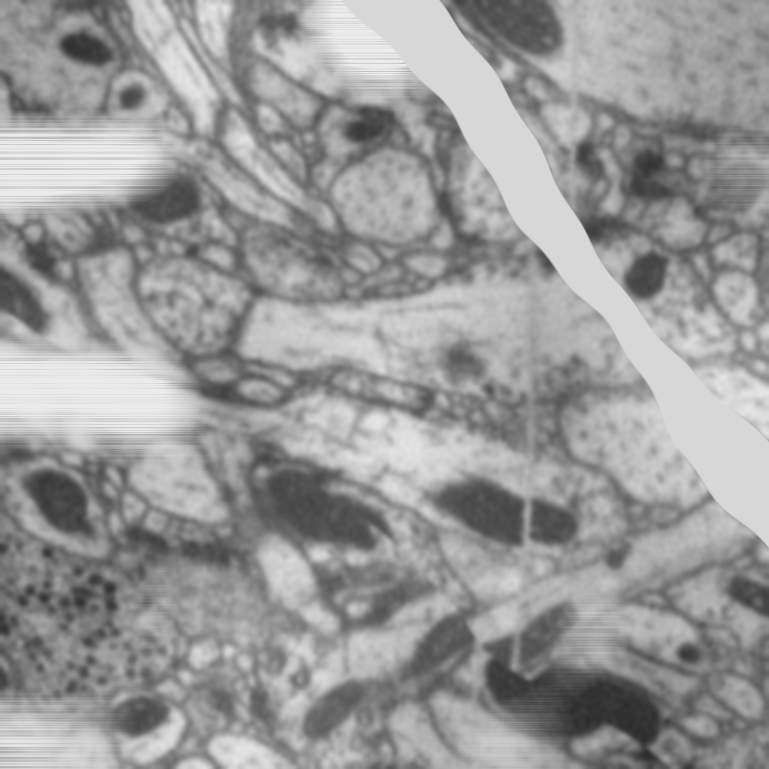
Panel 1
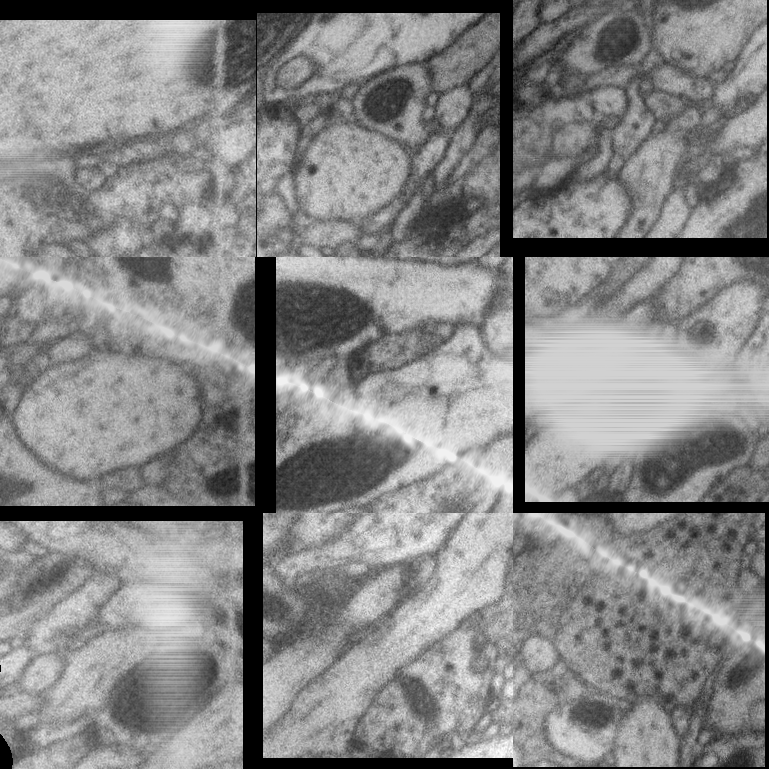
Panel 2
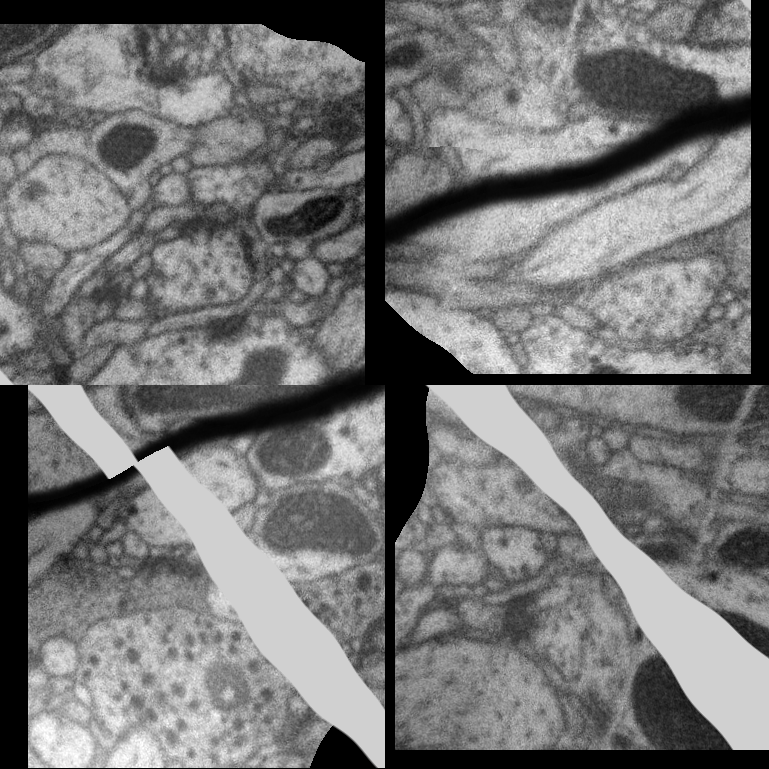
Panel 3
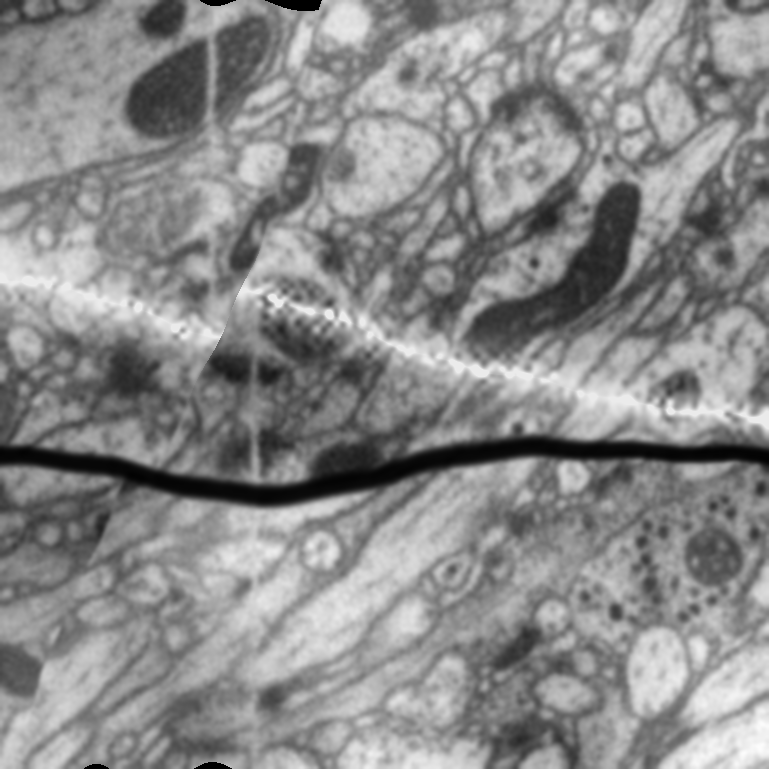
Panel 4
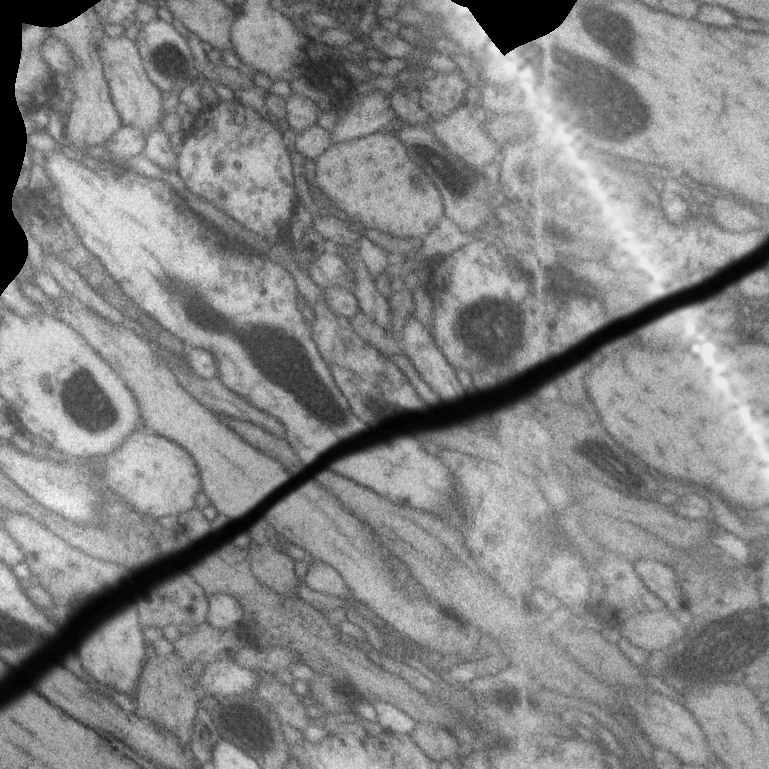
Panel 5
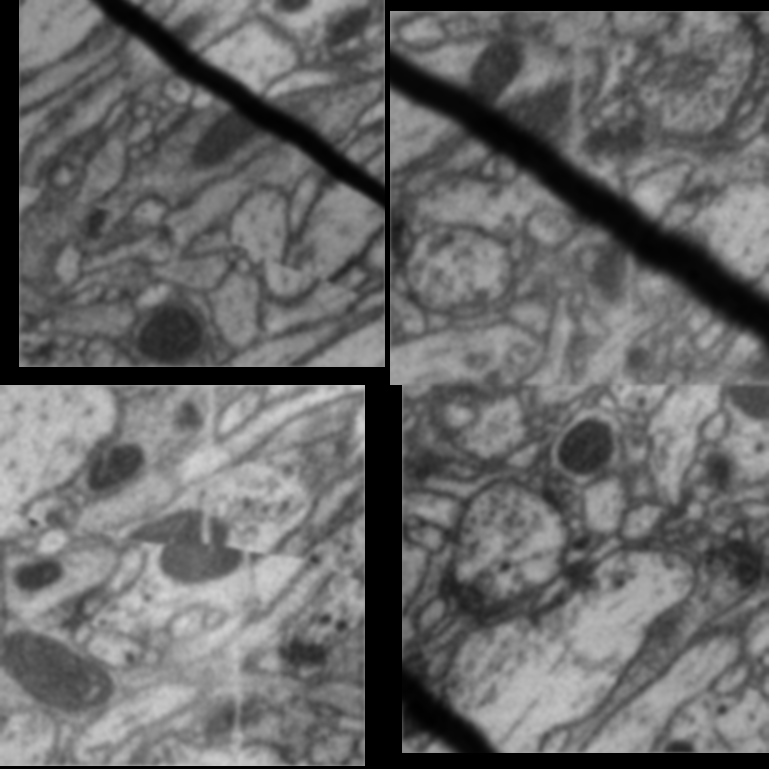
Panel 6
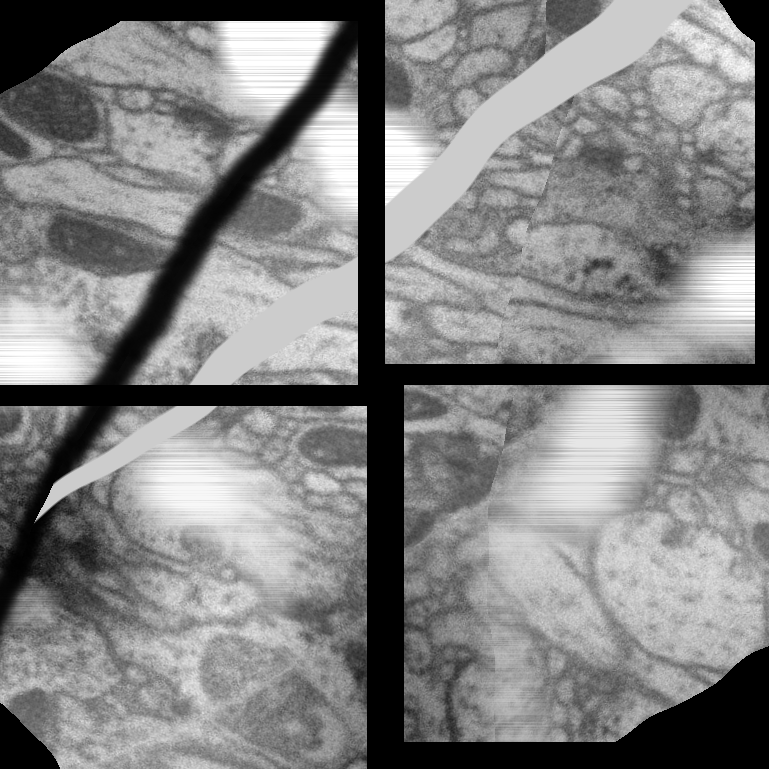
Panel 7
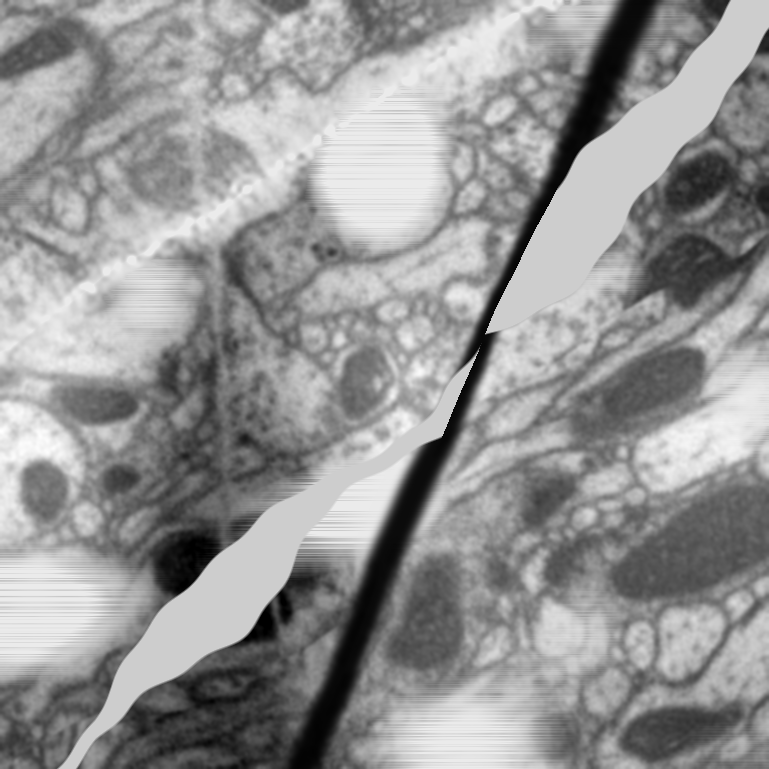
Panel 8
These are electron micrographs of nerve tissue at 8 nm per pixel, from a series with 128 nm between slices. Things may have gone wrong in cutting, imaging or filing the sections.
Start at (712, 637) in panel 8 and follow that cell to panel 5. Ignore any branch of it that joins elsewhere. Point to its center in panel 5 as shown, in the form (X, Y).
(108, 643)

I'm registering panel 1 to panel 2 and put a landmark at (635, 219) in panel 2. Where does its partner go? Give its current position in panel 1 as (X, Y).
(103, 283)

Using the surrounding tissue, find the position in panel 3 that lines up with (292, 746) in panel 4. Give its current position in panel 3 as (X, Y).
(485, 311)

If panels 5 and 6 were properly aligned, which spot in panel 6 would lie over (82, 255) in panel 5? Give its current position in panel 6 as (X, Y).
(675, 628)

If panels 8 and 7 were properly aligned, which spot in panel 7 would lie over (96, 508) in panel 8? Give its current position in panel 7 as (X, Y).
(663, 491)

